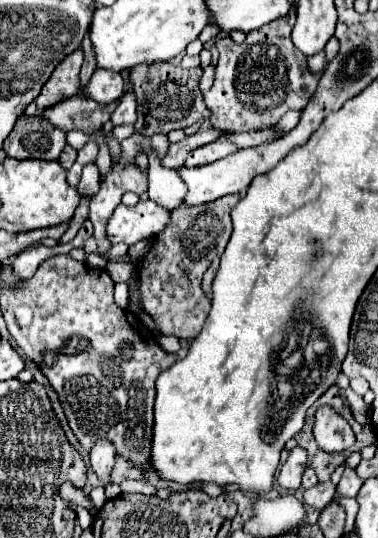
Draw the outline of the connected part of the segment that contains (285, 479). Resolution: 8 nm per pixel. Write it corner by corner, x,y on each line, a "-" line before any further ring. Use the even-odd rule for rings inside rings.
295,446
289,452
289,456
279,472
277,484
285,490
297,490
301,486
301,474
303,474
305,466
307,466
307,450
301,446

